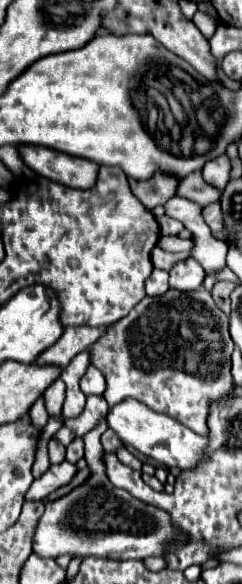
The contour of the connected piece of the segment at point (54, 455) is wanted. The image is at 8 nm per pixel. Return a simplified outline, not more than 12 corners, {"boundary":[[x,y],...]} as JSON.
{"boundary":[[57,441],[48,443],[51,464],[65,460],[66,448]]}

